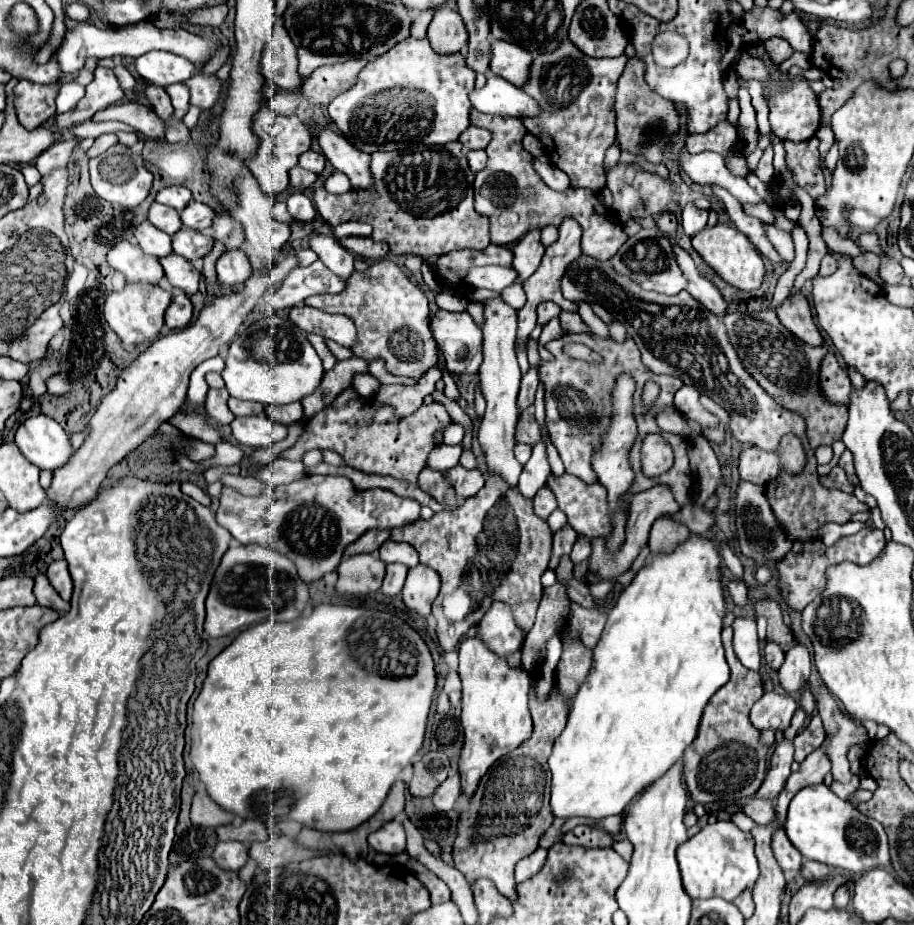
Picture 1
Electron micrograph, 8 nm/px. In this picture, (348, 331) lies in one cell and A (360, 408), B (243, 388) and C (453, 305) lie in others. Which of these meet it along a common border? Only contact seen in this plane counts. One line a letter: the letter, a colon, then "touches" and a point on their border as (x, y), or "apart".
A: apart
B: touches (295, 324)
C: apart

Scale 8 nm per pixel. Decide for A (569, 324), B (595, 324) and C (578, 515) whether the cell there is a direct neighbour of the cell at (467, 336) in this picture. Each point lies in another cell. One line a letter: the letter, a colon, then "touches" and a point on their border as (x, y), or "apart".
A: apart
B: apart
C: apart

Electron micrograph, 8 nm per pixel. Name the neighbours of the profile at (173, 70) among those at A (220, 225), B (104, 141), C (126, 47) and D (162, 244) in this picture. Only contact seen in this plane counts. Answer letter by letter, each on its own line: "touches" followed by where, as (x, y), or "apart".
A: apart
B: apart
C: touches (170, 52)
D: apart

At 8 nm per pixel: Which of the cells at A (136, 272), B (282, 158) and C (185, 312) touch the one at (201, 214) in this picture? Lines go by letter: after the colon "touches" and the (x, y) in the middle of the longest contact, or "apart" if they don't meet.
A: apart
B: apart
C: apart

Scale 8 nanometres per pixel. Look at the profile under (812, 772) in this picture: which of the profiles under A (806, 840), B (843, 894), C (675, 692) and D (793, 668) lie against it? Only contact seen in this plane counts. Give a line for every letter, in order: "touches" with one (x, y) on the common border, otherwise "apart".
A: touches (793, 797)
B: apart
C: apart
D: apart

